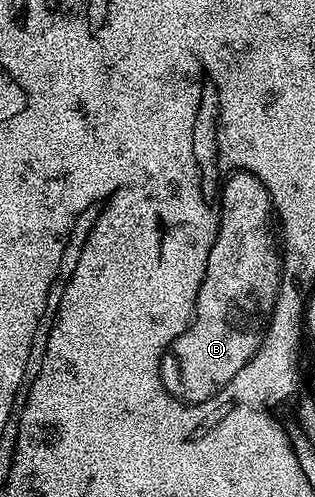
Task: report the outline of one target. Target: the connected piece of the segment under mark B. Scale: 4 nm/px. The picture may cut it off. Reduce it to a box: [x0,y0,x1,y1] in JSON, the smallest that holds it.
[160,171,282,403]

